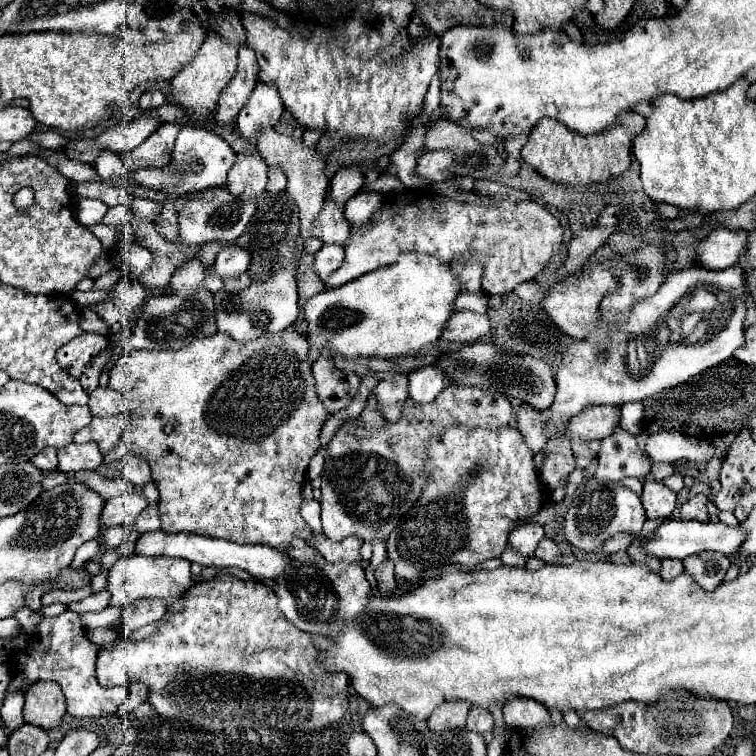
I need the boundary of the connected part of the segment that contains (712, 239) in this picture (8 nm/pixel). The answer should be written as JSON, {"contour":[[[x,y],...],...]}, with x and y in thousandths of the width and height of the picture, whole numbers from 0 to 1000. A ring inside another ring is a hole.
{"contour":[[[948,302],[919,328],[922,349],[935,357],[959,357],[975,349],[978,336],[988,328],[985,304]]]}

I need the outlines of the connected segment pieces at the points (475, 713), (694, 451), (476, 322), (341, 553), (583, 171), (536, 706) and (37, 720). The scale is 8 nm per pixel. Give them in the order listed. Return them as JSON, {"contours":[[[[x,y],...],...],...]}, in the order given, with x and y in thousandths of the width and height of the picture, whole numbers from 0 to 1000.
{"contours":[[[[626,934],[620,939],[620,947],[618,947],[618,966],[634,968],[634,971],[649,968],[652,966],[652,947],[649,947],[649,942],[642,939],[642,937]]],[[[880,569],[864,574],[853,585],[853,595],[864,611],[885,611],[914,608],[914,611],[935,611],[943,603],[954,603],[951,593],[940,593],[935,585],[903,577],[896,569]]],[[[602,413],[594,421],[594,429],[589,431],[589,439],[583,442],[594,452],[631,452],[636,444],[647,442],[649,429],[644,415],[631,413]]],[[[427,704],[411,706],[411,720],[430,735],[435,743],[475,743],[475,725],[480,720],[472,709],[459,709],[451,717],[438,717]]],[[[821,151],[813,167],[798,172],[795,177],[769,180],[755,175],[747,164],[718,156],[700,177],[697,190],[689,198],[689,209],[702,217],[713,230],[726,238],[742,238],[753,243],[779,243],[779,241],[806,241],[808,235],[821,233],[835,217],[835,183],[851,167],[851,156],[843,151]]],[[[676,921],[668,926],[665,947],[673,963],[705,963],[726,955],[726,942],[718,931],[689,921]]],[[[44,902],[33,913],[30,950],[52,963],[73,963],[86,947],[86,923],[73,902]]]]}

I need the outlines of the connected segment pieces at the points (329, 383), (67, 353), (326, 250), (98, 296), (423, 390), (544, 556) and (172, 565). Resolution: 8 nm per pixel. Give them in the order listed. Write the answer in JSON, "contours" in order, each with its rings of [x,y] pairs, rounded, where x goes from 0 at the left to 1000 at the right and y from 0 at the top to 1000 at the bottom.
{"contours":[[[[435,471],[422,474],[414,481],[414,497],[419,505],[419,521],[435,548],[454,542],[464,532],[478,508],[478,500],[472,495],[446,489]]],[[[110,439],[107,444],[102,444],[91,455],[86,455],[81,463],[75,463],[75,479],[94,497],[104,500],[112,481],[118,481],[128,468],[134,468],[134,450],[136,447],[139,447],[136,442]]],[[[427,323],[427,328],[417,336],[417,357],[422,360],[425,370],[433,370],[438,360],[443,360],[454,347],[456,331],[448,323]]],[[[97,384],[97,386],[91,386],[91,394],[97,397],[97,399],[102,399],[102,405],[118,405],[120,399],[131,399],[131,397],[136,397],[139,394],[139,384],[131,384],[131,386],[102,386],[102,384]]],[[[562,484],[541,495],[541,526],[554,534],[570,532],[583,516],[597,508],[597,500],[578,484]]],[[[718,712],[718,714],[713,717],[710,728],[708,728],[708,738],[718,741],[718,743],[731,743],[731,741],[739,738],[739,735],[742,735],[739,722],[737,722],[731,714],[726,714],[726,712]]],[[[179,733],[179,735],[168,735],[168,738],[160,738],[152,743],[152,749],[144,757],[142,780],[147,786],[149,802],[165,802],[165,799],[173,799],[176,794],[187,794],[187,791],[221,794],[226,788],[242,786],[253,772],[255,772],[253,743],[247,743],[242,738],[224,738],[224,735],[200,738],[200,735]]]]}

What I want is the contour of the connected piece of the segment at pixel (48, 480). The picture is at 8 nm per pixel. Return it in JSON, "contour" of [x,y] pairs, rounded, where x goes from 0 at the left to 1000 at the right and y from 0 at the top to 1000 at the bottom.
{"contour":[[[78,622],[57,624],[57,635],[54,635],[57,648],[60,648],[60,646],[70,646],[70,643],[75,643],[75,640],[86,640],[86,638],[91,638],[91,635],[89,635],[89,630],[86,630],[86,627],[81,627]]]}

